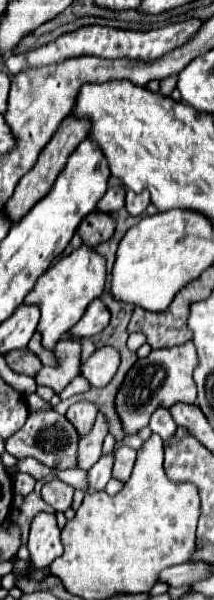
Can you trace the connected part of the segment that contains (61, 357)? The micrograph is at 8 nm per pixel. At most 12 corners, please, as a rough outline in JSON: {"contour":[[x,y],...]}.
{"contour":[[79,342],[55,344],[57,366],[43,366],[35,380],[61,392],[81,368]]}

